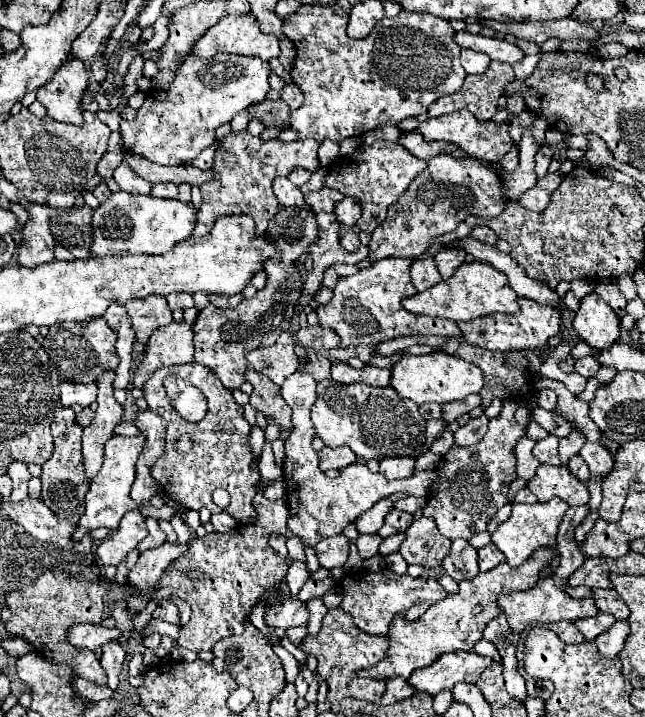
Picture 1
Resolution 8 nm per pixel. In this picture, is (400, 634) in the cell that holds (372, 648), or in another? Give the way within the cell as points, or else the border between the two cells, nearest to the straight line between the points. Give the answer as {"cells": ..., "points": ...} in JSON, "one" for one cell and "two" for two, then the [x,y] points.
{"cells":"two","points":[[386,679],[362,677],[359,673],[360,671],[367,671],[385,658],[389,643],[388,635]]}

